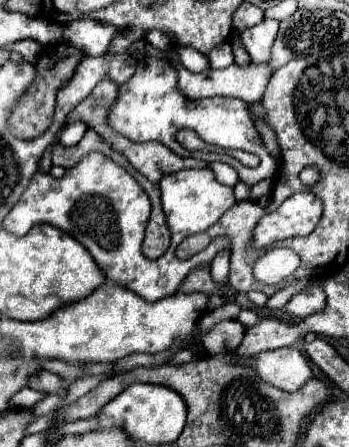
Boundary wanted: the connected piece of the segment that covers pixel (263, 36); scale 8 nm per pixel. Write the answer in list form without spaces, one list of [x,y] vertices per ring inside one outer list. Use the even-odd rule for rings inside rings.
[[[263,19],[257,27],[245,29],[241,33],[241,43],[251,55],[253,63],[267,63],[269,61],[269,49],[275,41],[279,29],[279,21],[275,19]]]

